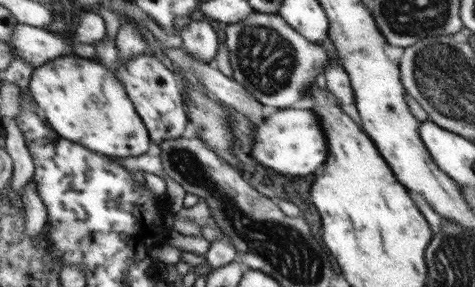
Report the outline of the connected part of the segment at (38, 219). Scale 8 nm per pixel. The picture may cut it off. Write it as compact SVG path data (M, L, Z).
M32 179L21 192L21 204L25 209L26 232L37 237L46 226L47 208L39 195L37 181Z

